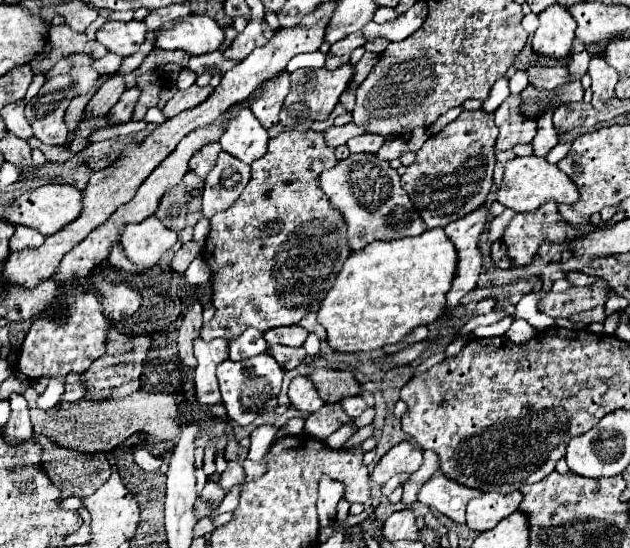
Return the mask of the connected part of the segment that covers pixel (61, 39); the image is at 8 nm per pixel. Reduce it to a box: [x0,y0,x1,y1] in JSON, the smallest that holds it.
[37,25,109,73]

